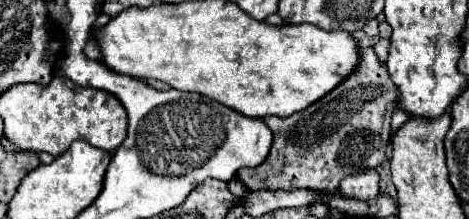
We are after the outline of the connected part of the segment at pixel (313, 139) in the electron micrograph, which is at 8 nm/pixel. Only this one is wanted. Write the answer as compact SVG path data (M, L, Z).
M371 47L361 49L361 65L349 79L345 79L345 83L337 87L337 91L331 91L323 97L323 101L313 103L305 111L287 119L263 119L273 131L273 147L269 157L255 169L239 171L237 177L249 191L275 191L291 187L337 191L343 177L377 167L385 159L395 99L397 91L387 75L387 67L381 65Z

